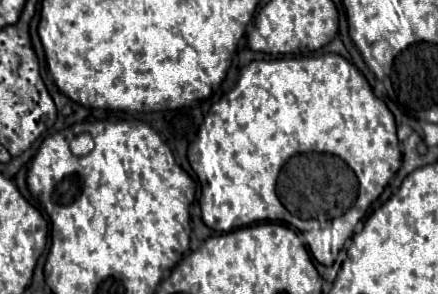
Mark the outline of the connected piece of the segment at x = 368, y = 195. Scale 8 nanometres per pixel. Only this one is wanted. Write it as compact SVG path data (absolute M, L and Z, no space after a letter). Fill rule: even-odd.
M327 53L321 57L289 57L289 59L271 59L271 61L251 61L241 71L241 79L237 81L235 89L209 109L209 115L206 115L200 125L199 135L197 135L195 143L191 143L187 157L201 183L201 201L199 203L201 203L203 221L209 229L225 233L225 231L249 226L257 221L287 223L289 227L293 227L305 235L313 257L321 265L327 265L327 267L333 265L335 257L343 249L343 245L349 239L349 235L353 233L355 225L365 217L367 207L383 193L387 181L393 177L393 173L397 173L397 169L401 165L401 151L399 151L393 113L387 109L387 105L381 99L377 99L373 95L367 79L359 73L359 69L337 53Z

